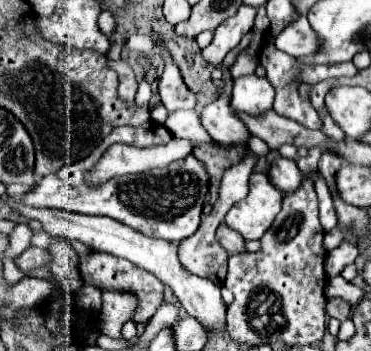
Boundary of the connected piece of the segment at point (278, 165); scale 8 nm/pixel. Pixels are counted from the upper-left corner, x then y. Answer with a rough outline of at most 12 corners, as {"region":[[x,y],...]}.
{"region":[[290,158],[270,164],[274,184],[284,192],[300,188],[304,176]]}

